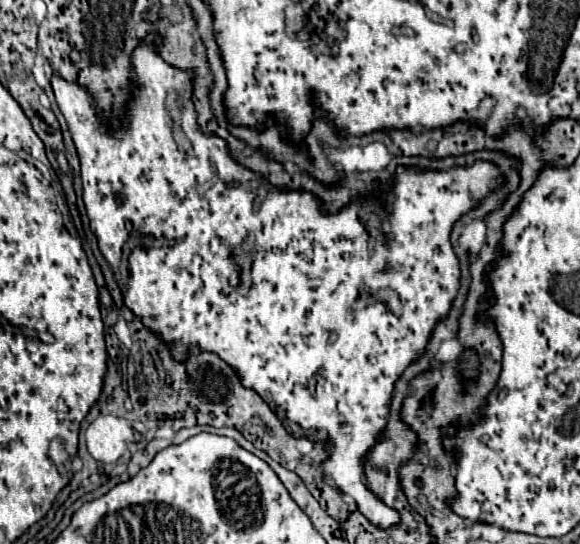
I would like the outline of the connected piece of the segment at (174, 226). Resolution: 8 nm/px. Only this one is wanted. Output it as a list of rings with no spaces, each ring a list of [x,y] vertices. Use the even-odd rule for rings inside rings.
[[[148,35],[136,49],[134,49],[134,53],[132,53],[132,65],[134,65],[134,73],[136,73],[136,79],[138,79],[138,89],[136,89],[136,95],[134,95],[134,105],[128,105],[130,107],[130,111],[126,113],[126,127],[128,127],[128,131],[122,131],[122,129],[118,129],[114,135],[108,135],[108,125],[96,115],[96,107],[94,107],[94,101],[92,101],[92,97],[90,97],[90,93],[84,89],[84,87],[80,87],[80,85],[76,85],[76,83],[68,83],[68,81],[64,81],[62,77],[56,77],[54,75],[54,79],[52,79],[52,87],[54,87],[54,95],[56,95],[56,103],[58,103],[58,107],[60,107],[60,111],[62,111],[62,115],[64,115],[64,119],[66,119],[66,123],[68,123],[68,129],[70,129],[70,135],[72,135],[72,141],[74,141],[74,145],[76,145],[76,149],[78,149],[78,157],[80,157],[80,165],[82,165],[82,185],[84,185],[84,205],[86,205],[86,211],[88,211],[88,219],[90,219],[90,227],[92,227],[92,231],[94,231],[94,235],[98,237],[98,247],[100,247],[100,251],[104,253],[104,257],[108,259],[108,263],[112,265],[112,271],[114,271],[114,277],[116,277],[116,281],[122,285],[122,293],[124,293],[124,303],[134,311],[134,315],[138,315],[142,321],[144,321],[144,325],[148,327],[148,329],[152,329],[154,333],[158,333],[160,337],[162,337],[162,341],[166,341],[168,345],[170,345],[170,349],[172,349],[172,355],[174,355],[174,359],[178,359],[178,361],[184,361],[186,359],[186,353],[190,351],[190,349],[202,349],[202,351],[214,351],[214,353],[218,353],[232,369],[236,369],[238,373],[240,373],[240,379],[242,379],[242,383],[244,383],[244,387],[250,387],[250,389],[254,389],[268,405],[270,405],[270,409],[282,419],[284,417],[284,427],[288,429],[288,433],[292,433],[294,437],[306,437],[306,439],[310,439],[310,441],[322,441],[322,439],[330,439],[332,441],[332,445],[334,445],[334,453],[332,453],[332,457],[326,461],[326,463],[322,463],[322,469],[324,469],[324,473],[334,481],[334,485],[344,493],[344,495],[350,495],[354,501],[356,501],[356,505],[358,505],[358,509],[364,513],[364,517],[368,519],[368,521],[372,521],[374,525],[378,525],[378,527],[392,527],[392,525],[396,525],[398,521],[400,521],[400,515],[398,515],[398,511],[394,511],[394,509],[390,509],[388,505],[384,505],[368,487],[366,487],[366,481],[364,481],[364,469],[362,469],[362,461],[364,461],[364,455],[368,453],[368,449],[374,445],[374,441],[376,441],[376,437],[378,437],[378,433],[384,429],[384,425],[386,425],[386,419],[388,419],[388,407],[390,407],[390,399],[392,399],[392,389],[394,389],[394,381],[398,379],[398,375],[404,371],[404,367],[408,365],[408,363],[412,363],[422,351],[424,351],[424,345],[426,345],[426,341],[428,341],[428,337],[430,337],[430,333],[432,333],[432,329],[434,329],[434,325],[438,323],[438,319],[444,319],[446,315],[448,315],[448,311],[450,311],[450,303],[452,303],[452,299],[456,297],[456,293],[458,293],[458,287],[460,287],[460,267],[458,267],[458,259],[456,259],[456,255],[454,255],[454,251],[452,251],[452,245],[450,245],[450,231],[452,231],[452,225],[454,225],[454,221],[462,215],[462,213],[466,213],[468,209],[472,209],[476,203],[480,203],[482,201],[482,197],[484,195],[488,195],[500,181],[502,181],[502,175],[500,175],[500,171],[496,169],[496,165],[492,165],[492,163],[488,163],[488,161],[476,161],[470,169],[466,169],[466,167],[452,167],[452,169],[448,169],[448,171],[424,171],[424,173],[418,173],[414,167],[398,167],[398,171],[396,171],[396,185],[394,185],[394,197],[392,197],[392,205],[390,205],[390,209],[388,209],[388,213],[384,215],[384,229],[382,229],[382,237],[380,239],[370,239],[368,237],[368,229],[366,229],[366,203],[352,203],[352,205],[348,205],[348,207],[344,207],[338,215],[322,215],[320,213],[320,207],[318,207],[318,201],[314,199],[314,195],[310,195],[310,193],[298,193],[298,191],[282,191],[282,189],[278,189],[278,187],[272,187],[270,183],[266,183],[260,175],[256,175],[256,173],[252,173],[252,171],[248,171],[248,169],[244,169],[242,165],[238,165],[232,157],[230,157],[230,153],[228,153],[228,147],[226,147],[226,141],[224,139],[220,139],[220,137],[216,137],[216,135],[206,135],[206,133],[202,133],[200,129],[198,129],[198,123],[196,123],[196,111],[194,111],[194,105],[192,105],[192,101],[190,101],[190,93],[192,93],[192,89],[190,89],[190,75],[186,73],[186,71],[182,71],[182,69],[176,69],[176,67],[172,67],[172,65],[168,65],[168,63],[164,63],[160,57],[158,57],[158,53],[156,53],[156,47],[154,45],[160,45],[162,43],[162,37],[160,35]],[[152,107],[162,107],[162,109],[166,109],[166,117],[170,117],[170,129],[174,131],[174,129],[180,129],[184,135],[186,135],[186,139],[188,139],[188,143],[190,143],[190,149],[178,149],[178,143],[174,141],[174,137],[146,137],[146,133],[150,133],[150,129],[154,129],[154,125],[150,125],[150,113],[146,113],[146,109],[152,109]],[[388,233],[394,233],[396,235],[396,245],[392,247],[392,245],[388,245],[388,239],[386,239],[386,235]],[[128,245],[128,251],[130,251],[130,245],[134,245],[134,249],[132,249],[132,253],[130,255],[126,255],[126,263],[122,265],[122,261],[124,261],[124,257],[122,257],[122,249]]]

